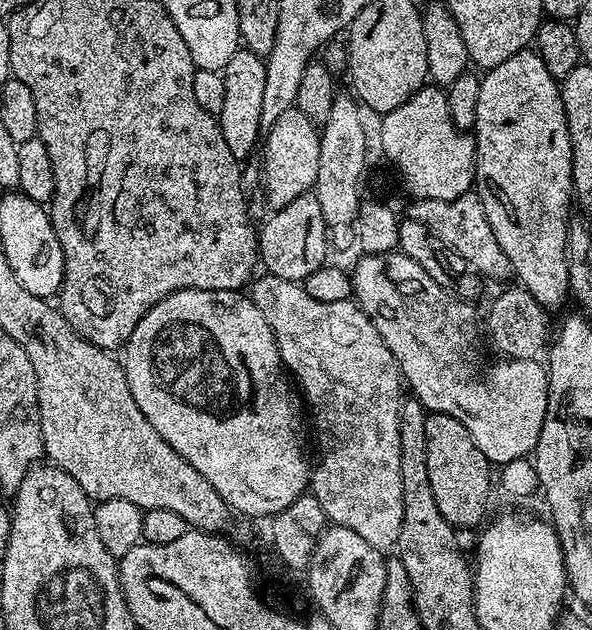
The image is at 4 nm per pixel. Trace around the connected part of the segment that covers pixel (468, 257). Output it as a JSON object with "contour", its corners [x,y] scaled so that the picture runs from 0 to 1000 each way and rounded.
{"contour":[[[804,303],[785,305],[767,317],[743,317],[742,314],[728,314],[726,317],[699,316],[696,322],[698,325],[693,327],[691,337],[688,337],[689,348],[715,352],[718,365],[728,370],[730,375],[740,375],[760,402],[774,400],[794,419],[787,421],[801,433],[819,441],[828,438],[833,444],[861,443],[860,411],[856,403],[850,403],[850,397],[843,397],[843,384],[836,384],[836,371],[823,352],[819,335],[813,332],[813,317]]]}

